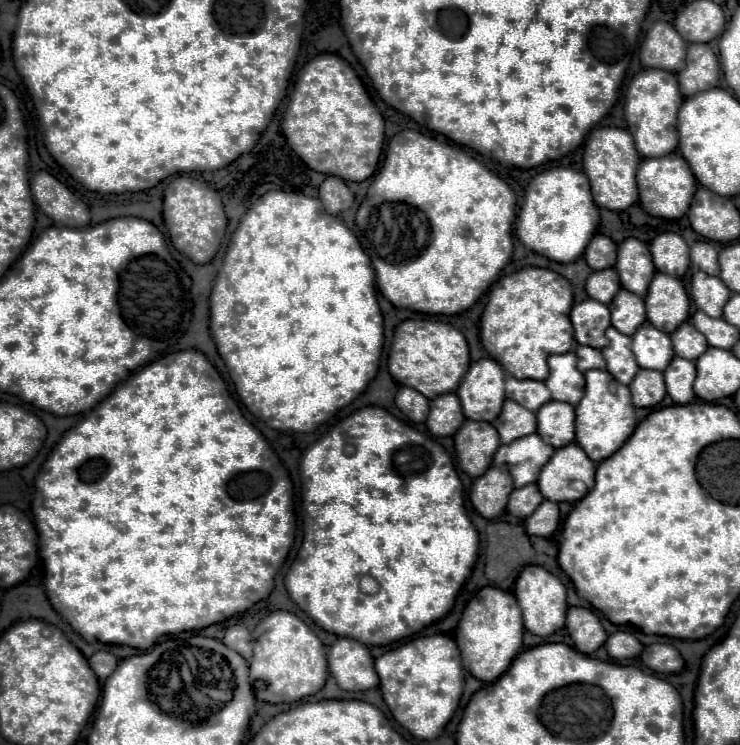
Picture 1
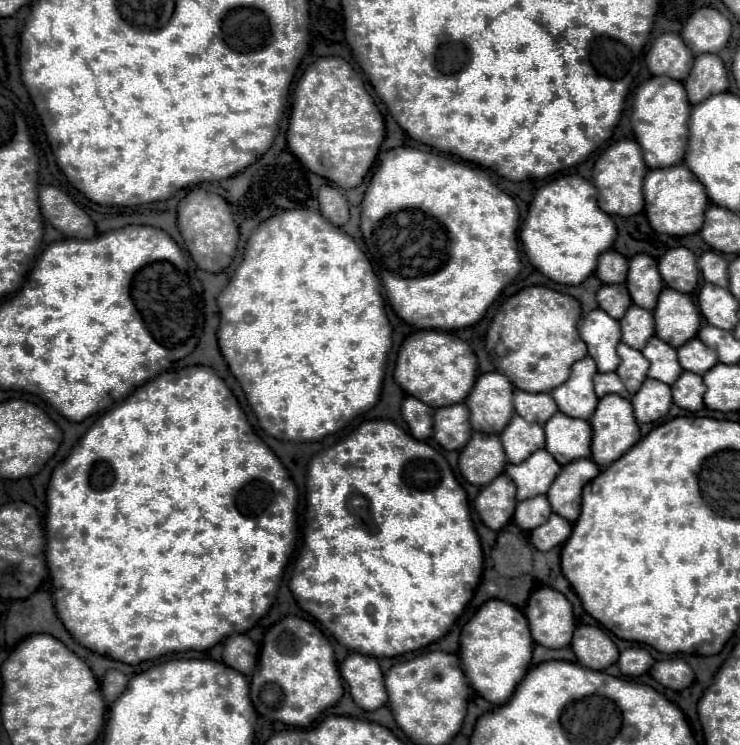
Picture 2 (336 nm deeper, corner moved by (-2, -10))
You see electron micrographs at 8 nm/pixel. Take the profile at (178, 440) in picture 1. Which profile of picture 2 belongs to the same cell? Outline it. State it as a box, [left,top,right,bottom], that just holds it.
[46,366,297,664]

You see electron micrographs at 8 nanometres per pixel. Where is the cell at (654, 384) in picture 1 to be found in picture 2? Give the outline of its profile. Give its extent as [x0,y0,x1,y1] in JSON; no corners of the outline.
[632,378,672,422]

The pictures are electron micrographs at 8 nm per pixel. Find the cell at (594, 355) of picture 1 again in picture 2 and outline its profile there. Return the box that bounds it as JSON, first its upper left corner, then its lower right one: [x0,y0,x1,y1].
[594,372,630,396]

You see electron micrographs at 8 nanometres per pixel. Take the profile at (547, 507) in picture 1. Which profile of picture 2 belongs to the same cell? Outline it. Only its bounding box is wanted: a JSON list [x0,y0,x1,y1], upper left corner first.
[530,514,572,552]

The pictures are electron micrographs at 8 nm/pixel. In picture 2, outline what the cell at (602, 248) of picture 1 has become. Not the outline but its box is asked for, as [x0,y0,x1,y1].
[596,250,628,284]

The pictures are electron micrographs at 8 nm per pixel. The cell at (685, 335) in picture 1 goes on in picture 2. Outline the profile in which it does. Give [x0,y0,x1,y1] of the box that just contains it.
[678,338,718,376]

